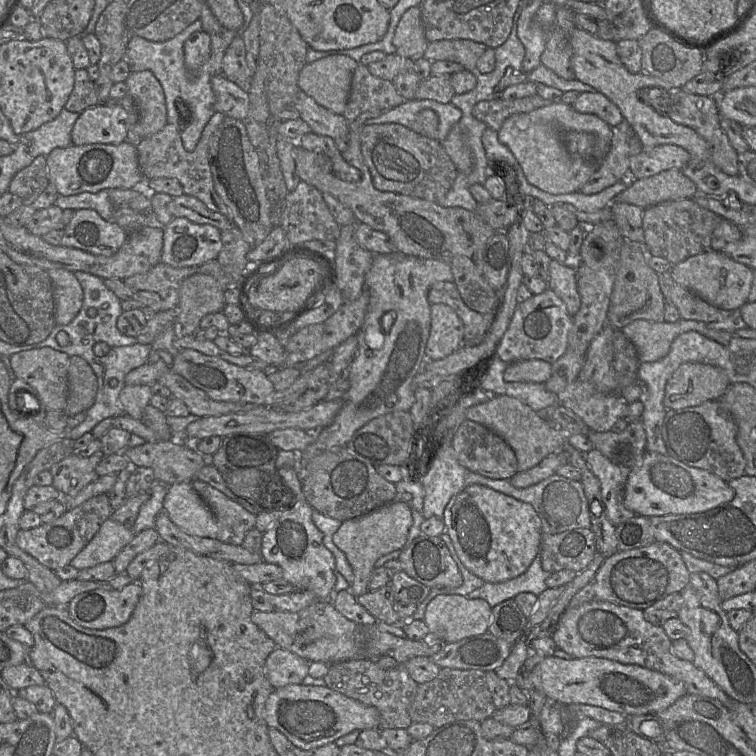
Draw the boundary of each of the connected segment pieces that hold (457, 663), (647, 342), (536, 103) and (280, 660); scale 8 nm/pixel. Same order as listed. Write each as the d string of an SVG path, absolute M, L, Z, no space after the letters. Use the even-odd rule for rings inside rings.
M489 631L445 643L431 659L442 668L495 671L509 656L513 644L493 636Z
M680 319L676 322L635 320L620 329L633 343L640 362L655 362L665 357L673 340L680 334L694 330L727 347L733 332L709 328L708 323Z
M538 94L520 99L504 100L496 98L480 101L473 107L473 116L486 124L487 128L498 131L504 121L512 115L528 113L553 102L543 99Z
M276 647L266 659L265 674L274 689L302 684L308 675L309 663L289 650Z

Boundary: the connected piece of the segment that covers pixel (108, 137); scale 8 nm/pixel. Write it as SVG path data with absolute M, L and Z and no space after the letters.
M100 103L79 114L72 132L73 145L119 144L126 141L130 114L121 105Z

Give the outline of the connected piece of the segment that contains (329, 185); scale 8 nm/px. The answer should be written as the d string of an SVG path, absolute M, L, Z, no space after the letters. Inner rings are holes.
M359 117L349 123L349 145L341 152L344 160L360 171L359 181L348 182L338 178L332 172L332 163L326 155L300 146L294 148L297 175L321 193L334 196L354 213L358 222L386 233L396 252L447 263L466 306L484 316L490 315L496 304L497 291L483 277L483 250L496 231L475 211L461 207L443 207L429 200L377 190L361 152L360 131L364 125L365 120L360 120Z

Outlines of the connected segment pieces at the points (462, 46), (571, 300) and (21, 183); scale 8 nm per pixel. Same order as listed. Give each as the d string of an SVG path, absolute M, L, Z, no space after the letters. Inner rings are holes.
M439 40L429 42L424 57L431 62L451 61L461 64L465 70L474 72L478 59L487 46L472 40Z
M552 259L547 282L548 288L565 303L569 315L574 316L581 306L575 266Z
M37 156L11 180L8 192L19 196L23 205L32 205L49 185L46 156Z

